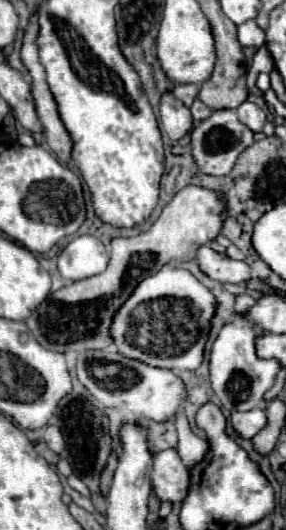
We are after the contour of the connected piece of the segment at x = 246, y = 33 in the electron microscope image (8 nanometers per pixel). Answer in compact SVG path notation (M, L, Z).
M247 20L239 26L239 42L243 46L263 46L265 44L265 32L253 22L253 20Z

